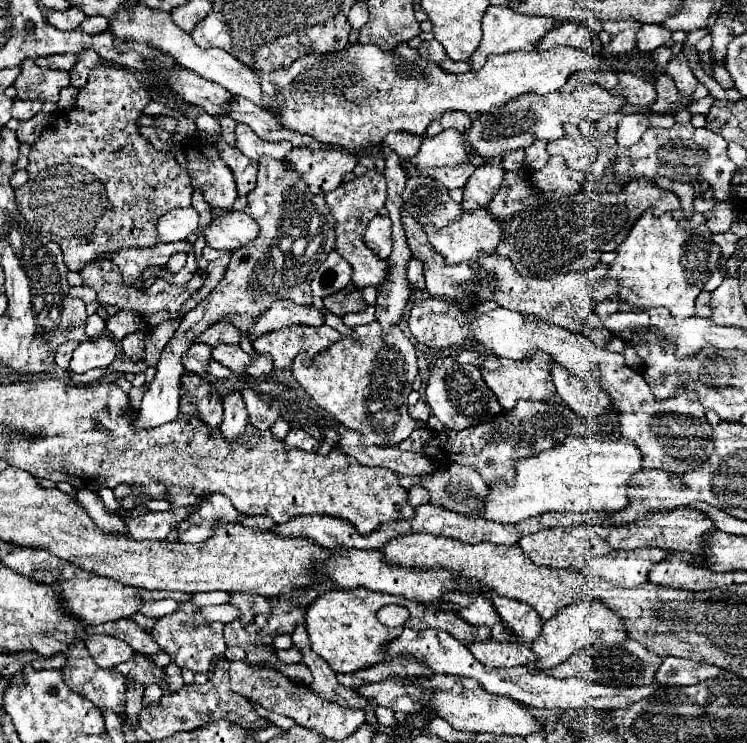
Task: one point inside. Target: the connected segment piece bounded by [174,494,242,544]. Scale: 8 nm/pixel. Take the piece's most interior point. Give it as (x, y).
(197, 526)

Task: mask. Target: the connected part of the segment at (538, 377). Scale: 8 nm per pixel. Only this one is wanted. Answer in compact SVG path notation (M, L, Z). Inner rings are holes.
M532 354L532 360L520 362L520 360L506 360L500 358L500 368L498 370L488 370L480 368L484 382L488 388L494 392L498 398L500 406L506 410L512 410L518 400L548 400L554 394L554 384L552 384L552 374L550 374L550 362L548 354Z

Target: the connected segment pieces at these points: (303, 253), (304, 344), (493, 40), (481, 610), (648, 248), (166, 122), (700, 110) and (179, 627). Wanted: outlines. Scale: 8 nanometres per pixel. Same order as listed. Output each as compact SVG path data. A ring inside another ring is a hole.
M260 160L258 184L252 192L248 192L248 206L244 208L244 212L250 214L260 224L260 236L256 240L252 240L250 244L246 244L244 248L238 248L236 252L232 252L230 266L228 266L224 278L218 282L218 286L210 292L210 296L206 300L202 300L192 312L188 312L182 318L178 332L174 334L174 338L168 342L168 346L164 348L164 352L160 356L154 382L144 392L142 406L140 406L140 418L136 422L136 428L160 426L164 422L172 422L178 416L180 376L182 376L182 362L180 360L182 360L182 354L188 350L188 346L194 342L194 334L198 334L206 326L214 324L222 316L228 316L232 320L236 318L236 322L238 322L236 326L240 330L246 330L248 324L256 316L260 316L274 300L280 300L280 298L292 300L292 302L302 304L302 306L312 304L312 290L310 290L308 282L312 282L312 274L316 274L316 270L324 264L328 252L332 252L334 244L336 244L336 240L334 240L336 238L334 218L332 218L332 214L328 214L324 194L312 194L308 190L308 186L304 186L304 180L300 178L300 174L296 174L296 170L292 170L284 160Z
M286 326L284 330L274 330L262 334L252 342L256 354L270 354L274 368L288 368L290 362L298 356L300 350L306 350L310 356L332 346L340 334L330 326Z
M488 6L484 18L482 18L482 30L484 38L478 46L478 50L472 54L472 68L478 70L484 66L486 58L490 54L506 54L514 50L534 50L538 46L538 40L552 28L562 24L560 20L554 18L540 18L540 16L524 16L520 12L514 12L508 6Z
M452 592L452 594L444 594L446 602L454 602L460 604L458 616L474 626L488 626L490 630L490 640L496 642L516 642L516 638L512 638L512 634L508 634L508 630L504 630L504 624L500 622L500 618L496 618L496 610L492 610L492 602L486 596L480 594L462 594L462 592Z
M646 210L628 232L626 240L616 248L616 260L610 264L608 278L620 282L620 298L652 308L664 306L676 318L688 318L694 314L694 300L708 282L716 262L720 258L720 246L714 244L712 232L706 224L696 230L684 230L672 212L654 216L654 210Z
M142 115L138 118L138 125L139 126L155 126L160 127L171 134L176 132L177 128L177 120L173 117L164 116L164 115L153 115L147 116Z
M708 95L706 98L702 98L697 102L693 102L689 105L689 110L692 114L707 115L710 112L710 108L714 102L714 97Z
M184 604L182 610L168 614L164 618L158 618L158 622L150 634L164 648L164 652L168 652L174 658L174 662L180 668L188 668L194 674L206 674L210 670L212 658L222 656L226 650L226 644L222 640L222 624L220 622L210 622L210 624L202 624L202 626L196 626L192 622L192 614L196 608L198 606L194 606L194 604Z

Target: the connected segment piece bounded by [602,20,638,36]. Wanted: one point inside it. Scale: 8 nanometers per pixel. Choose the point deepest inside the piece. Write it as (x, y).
(611, 27)

